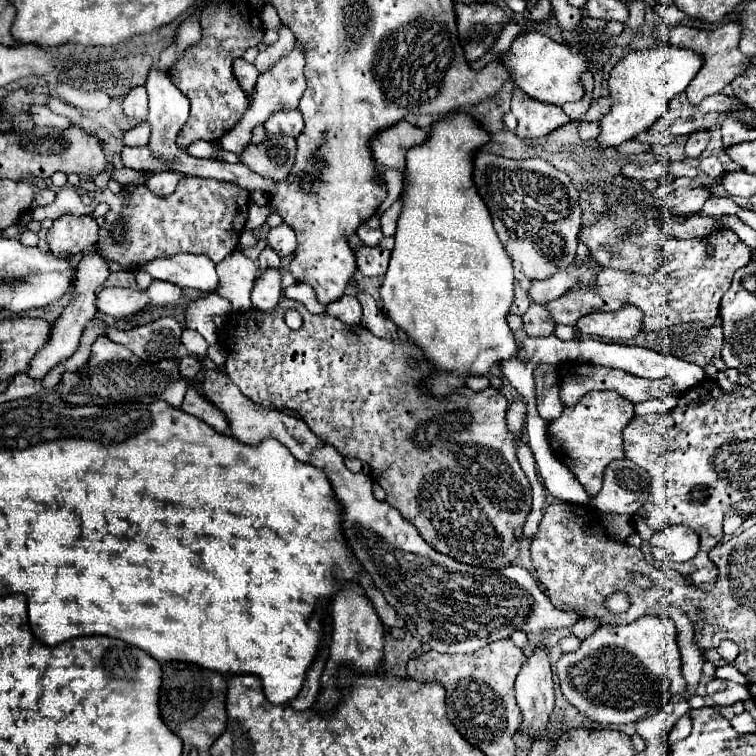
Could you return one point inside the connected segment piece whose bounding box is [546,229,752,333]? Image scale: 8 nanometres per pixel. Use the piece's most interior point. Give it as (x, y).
(694, 275)

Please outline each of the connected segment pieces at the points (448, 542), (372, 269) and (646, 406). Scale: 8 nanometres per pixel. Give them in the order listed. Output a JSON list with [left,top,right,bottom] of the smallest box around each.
[[220,297,532,569],[356,245,390,277],[634,395,676,416]]

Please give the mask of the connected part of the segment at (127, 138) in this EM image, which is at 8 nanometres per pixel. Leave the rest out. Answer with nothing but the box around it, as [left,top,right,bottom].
[124,121,150,145]

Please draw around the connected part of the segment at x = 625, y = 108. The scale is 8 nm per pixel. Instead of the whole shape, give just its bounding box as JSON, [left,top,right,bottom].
[596,45,702,147]

